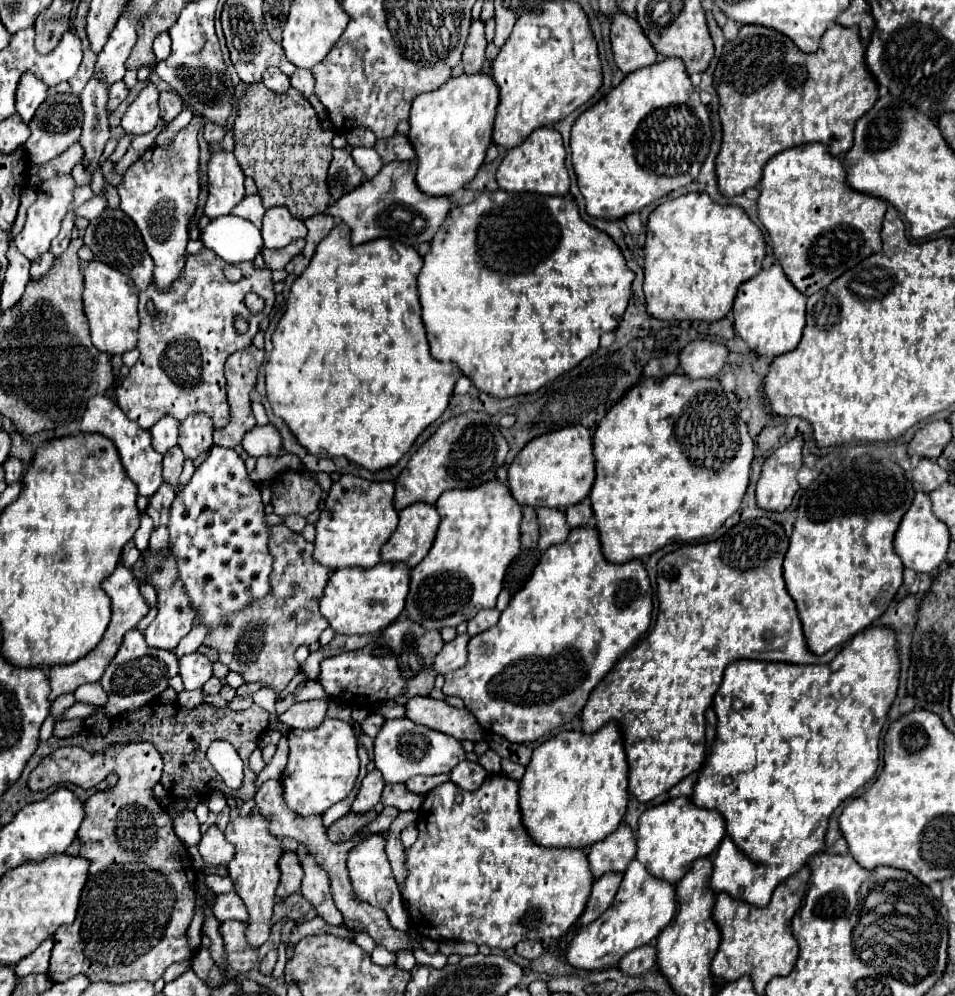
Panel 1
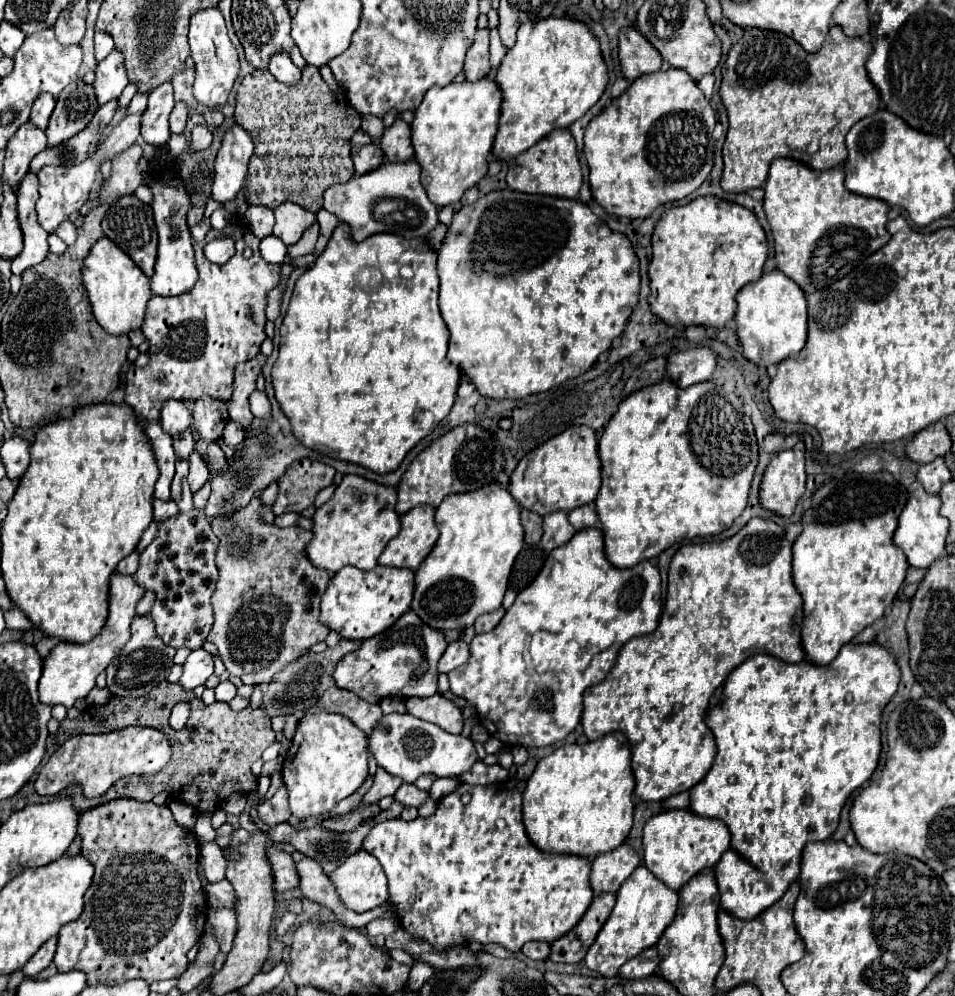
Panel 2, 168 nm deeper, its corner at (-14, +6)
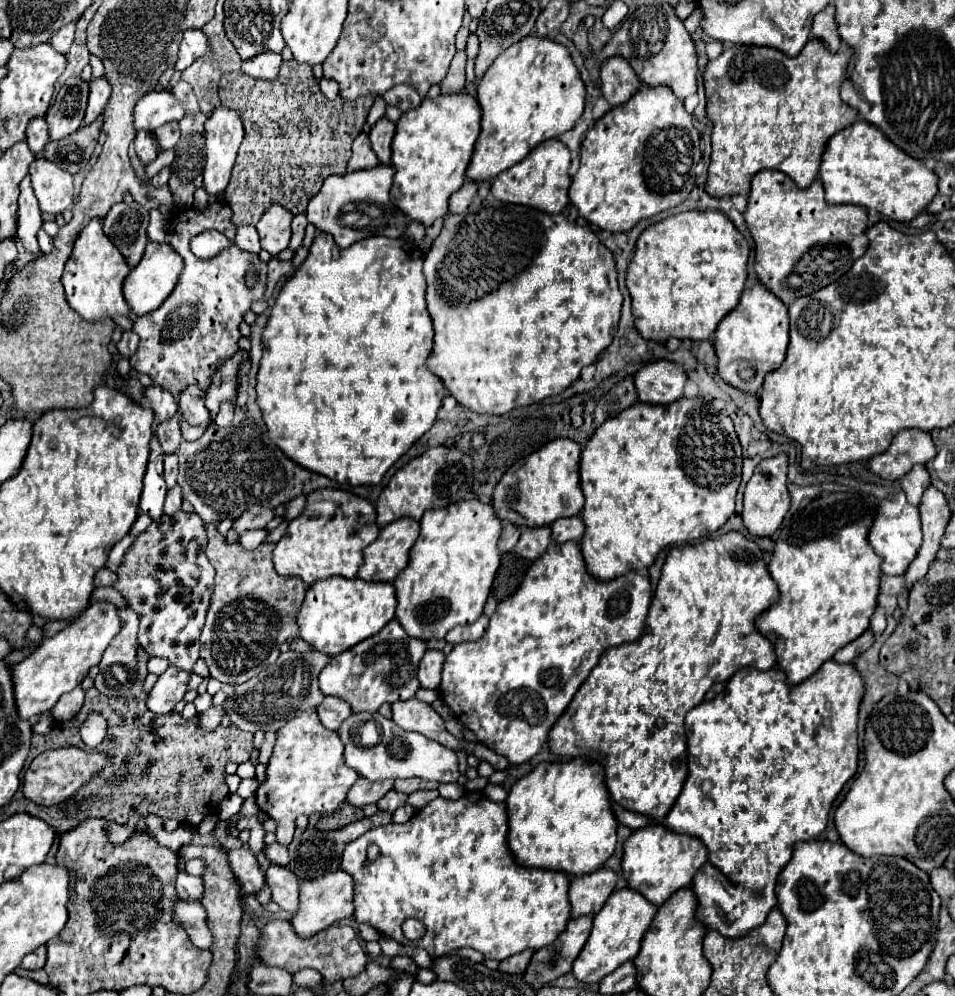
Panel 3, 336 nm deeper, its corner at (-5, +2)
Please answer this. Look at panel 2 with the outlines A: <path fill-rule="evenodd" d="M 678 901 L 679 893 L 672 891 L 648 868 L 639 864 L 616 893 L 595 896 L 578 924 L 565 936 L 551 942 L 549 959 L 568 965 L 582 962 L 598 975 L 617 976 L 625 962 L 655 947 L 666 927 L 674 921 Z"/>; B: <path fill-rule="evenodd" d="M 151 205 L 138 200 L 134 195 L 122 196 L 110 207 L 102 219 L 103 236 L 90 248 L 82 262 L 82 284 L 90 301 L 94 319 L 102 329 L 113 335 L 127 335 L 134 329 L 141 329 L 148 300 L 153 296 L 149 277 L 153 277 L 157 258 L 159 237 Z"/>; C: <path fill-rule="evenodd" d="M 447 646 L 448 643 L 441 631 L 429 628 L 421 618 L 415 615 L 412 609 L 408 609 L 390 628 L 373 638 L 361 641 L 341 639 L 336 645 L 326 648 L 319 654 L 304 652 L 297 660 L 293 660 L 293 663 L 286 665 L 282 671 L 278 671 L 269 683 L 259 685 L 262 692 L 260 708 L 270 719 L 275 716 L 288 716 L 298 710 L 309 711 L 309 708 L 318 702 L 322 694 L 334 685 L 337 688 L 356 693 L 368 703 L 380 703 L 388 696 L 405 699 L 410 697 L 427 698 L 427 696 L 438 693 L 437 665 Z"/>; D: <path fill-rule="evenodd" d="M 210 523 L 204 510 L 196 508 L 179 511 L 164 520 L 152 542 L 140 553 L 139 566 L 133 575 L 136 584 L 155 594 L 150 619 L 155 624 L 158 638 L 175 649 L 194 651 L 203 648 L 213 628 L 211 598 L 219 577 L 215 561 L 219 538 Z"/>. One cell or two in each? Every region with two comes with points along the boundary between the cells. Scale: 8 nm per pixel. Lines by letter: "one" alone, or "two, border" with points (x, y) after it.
A: two, border (615, 893), (613, 907), (590, 944), (582, 962)
B: two, border (103, 236), (109, 237), (148, 277)
C: two, border (361, 641), (354, 651), (346, 653), (335, 665), (332, 672), (335, 684)
D: one

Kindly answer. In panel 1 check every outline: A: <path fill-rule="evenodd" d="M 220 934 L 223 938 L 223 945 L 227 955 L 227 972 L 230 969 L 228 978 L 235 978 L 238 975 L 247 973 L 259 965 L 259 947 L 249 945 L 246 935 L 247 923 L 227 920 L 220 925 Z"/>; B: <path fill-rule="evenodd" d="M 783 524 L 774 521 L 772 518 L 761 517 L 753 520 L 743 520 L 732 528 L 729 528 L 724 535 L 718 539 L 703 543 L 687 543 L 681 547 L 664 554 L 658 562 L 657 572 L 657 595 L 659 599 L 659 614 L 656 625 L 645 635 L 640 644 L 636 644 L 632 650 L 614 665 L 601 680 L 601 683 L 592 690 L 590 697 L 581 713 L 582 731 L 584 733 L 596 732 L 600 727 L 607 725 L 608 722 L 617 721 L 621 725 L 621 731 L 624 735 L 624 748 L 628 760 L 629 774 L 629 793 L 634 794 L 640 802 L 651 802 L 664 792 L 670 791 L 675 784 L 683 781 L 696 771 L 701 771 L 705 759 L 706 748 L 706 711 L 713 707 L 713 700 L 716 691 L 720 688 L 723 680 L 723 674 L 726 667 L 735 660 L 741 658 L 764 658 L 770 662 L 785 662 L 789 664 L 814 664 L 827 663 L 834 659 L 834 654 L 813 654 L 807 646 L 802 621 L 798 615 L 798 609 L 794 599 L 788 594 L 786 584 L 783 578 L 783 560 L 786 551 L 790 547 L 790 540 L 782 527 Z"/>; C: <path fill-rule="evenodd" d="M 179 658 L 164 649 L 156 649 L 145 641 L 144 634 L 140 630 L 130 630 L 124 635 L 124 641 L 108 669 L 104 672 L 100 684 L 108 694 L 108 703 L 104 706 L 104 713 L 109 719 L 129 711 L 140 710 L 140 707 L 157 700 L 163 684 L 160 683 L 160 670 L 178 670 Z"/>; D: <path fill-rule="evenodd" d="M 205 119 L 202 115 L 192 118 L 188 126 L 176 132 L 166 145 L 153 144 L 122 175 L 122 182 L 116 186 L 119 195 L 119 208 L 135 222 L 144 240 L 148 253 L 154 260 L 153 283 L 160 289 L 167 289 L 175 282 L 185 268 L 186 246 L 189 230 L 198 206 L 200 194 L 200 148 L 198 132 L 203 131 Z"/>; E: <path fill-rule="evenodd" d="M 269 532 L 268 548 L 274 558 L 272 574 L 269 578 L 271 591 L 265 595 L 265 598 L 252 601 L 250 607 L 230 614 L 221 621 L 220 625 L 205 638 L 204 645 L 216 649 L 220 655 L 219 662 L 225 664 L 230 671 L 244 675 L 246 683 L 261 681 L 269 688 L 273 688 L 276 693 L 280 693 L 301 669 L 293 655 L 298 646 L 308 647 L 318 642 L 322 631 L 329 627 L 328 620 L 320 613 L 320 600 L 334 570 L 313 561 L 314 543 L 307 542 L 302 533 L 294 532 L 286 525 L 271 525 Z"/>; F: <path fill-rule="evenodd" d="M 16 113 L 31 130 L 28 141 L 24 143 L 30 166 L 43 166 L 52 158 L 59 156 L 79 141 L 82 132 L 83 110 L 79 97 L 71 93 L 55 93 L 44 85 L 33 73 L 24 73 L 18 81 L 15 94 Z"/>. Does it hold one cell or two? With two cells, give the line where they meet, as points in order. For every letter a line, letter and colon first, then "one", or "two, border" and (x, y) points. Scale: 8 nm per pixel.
A: one
B: one
C: one
D: one
E: one
F: two, border (50, 90), (33, 113), (29, 123)

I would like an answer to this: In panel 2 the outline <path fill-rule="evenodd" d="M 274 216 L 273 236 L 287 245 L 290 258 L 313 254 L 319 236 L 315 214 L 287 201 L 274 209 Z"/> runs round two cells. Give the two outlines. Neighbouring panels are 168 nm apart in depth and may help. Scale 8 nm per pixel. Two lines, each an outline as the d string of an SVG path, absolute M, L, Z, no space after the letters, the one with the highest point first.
M290 201L274 209L274 216L273 236L277 236L287 246L298 242L300 237L317 221L315 214Z
M315 222L310 226L298 242L287 246L287 254L290 258L296 259L305 254L313 254L315 244L319 236L319 225Z

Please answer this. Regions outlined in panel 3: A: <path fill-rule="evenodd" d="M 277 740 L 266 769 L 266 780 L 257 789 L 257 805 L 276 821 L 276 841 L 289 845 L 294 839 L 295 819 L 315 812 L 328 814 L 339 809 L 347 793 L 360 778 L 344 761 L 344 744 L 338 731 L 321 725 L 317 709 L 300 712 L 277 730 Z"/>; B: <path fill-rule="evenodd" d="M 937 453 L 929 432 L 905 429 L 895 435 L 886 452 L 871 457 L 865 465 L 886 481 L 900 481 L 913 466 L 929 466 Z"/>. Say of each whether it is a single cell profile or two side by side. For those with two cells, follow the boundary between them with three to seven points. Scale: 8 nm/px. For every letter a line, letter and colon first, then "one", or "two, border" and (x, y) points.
A: one
B: one

